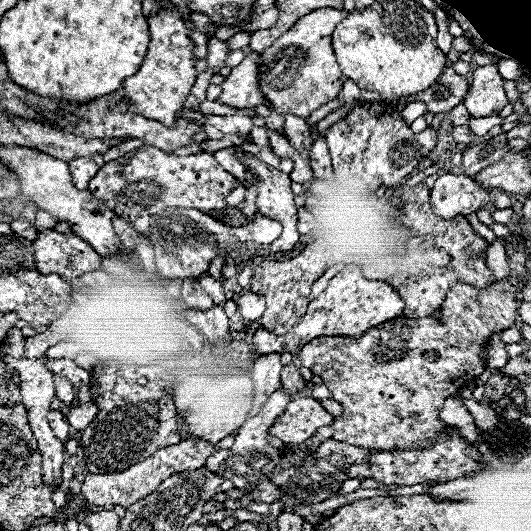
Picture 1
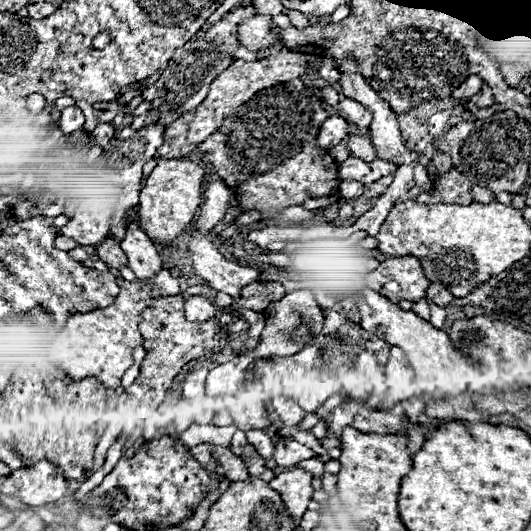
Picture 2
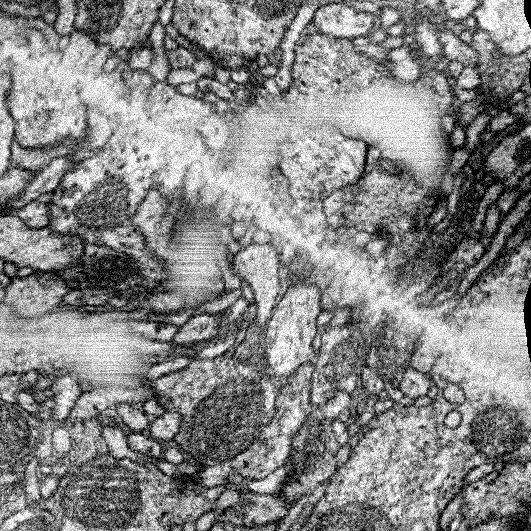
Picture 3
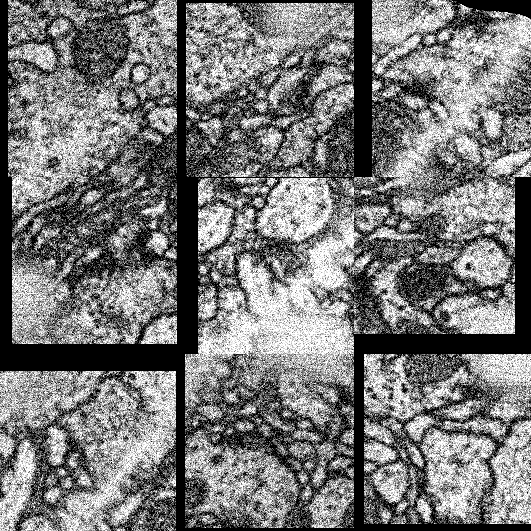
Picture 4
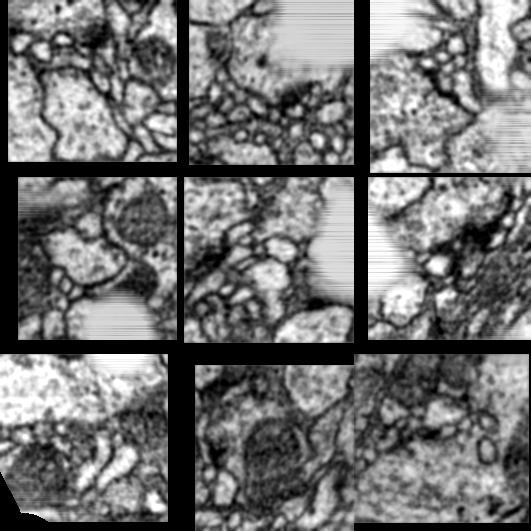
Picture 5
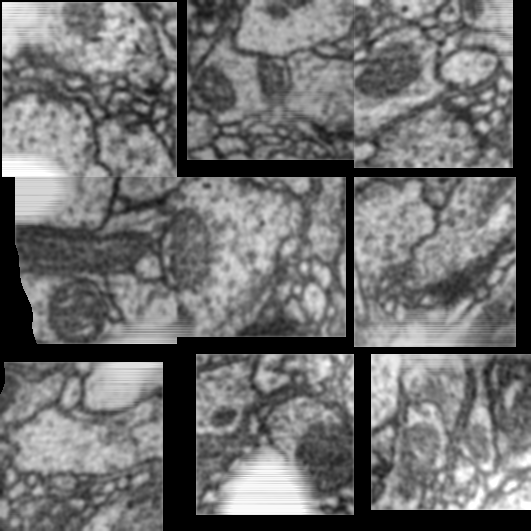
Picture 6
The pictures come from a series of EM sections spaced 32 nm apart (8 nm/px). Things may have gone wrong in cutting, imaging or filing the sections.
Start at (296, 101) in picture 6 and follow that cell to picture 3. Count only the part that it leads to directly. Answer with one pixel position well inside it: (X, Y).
(226, 17)

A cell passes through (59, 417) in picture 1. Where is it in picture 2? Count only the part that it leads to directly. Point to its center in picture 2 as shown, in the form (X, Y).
(356, 112)

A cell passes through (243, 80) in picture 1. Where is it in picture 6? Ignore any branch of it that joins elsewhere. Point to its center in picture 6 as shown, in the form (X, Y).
(200, 130)

